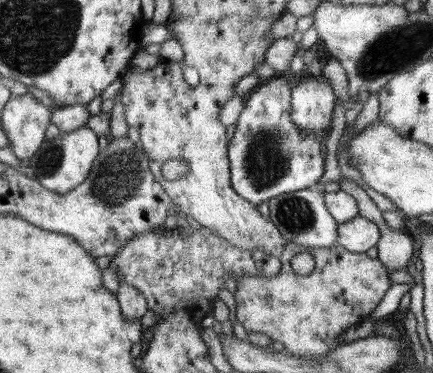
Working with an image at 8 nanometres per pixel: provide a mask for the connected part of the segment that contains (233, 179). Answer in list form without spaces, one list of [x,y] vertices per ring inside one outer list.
[[[274,75],[270,81],[262,81],[252,95],[244,97],[244,109],[230,131],[230,143],[226,147],[230,187],[252,205],[260,205],[278,195],[314,189],[324,173],[324,141],[332,127],[328,127],[322,137],[302,133],[292,123],[290,101],[292,81],[288,75]]]

